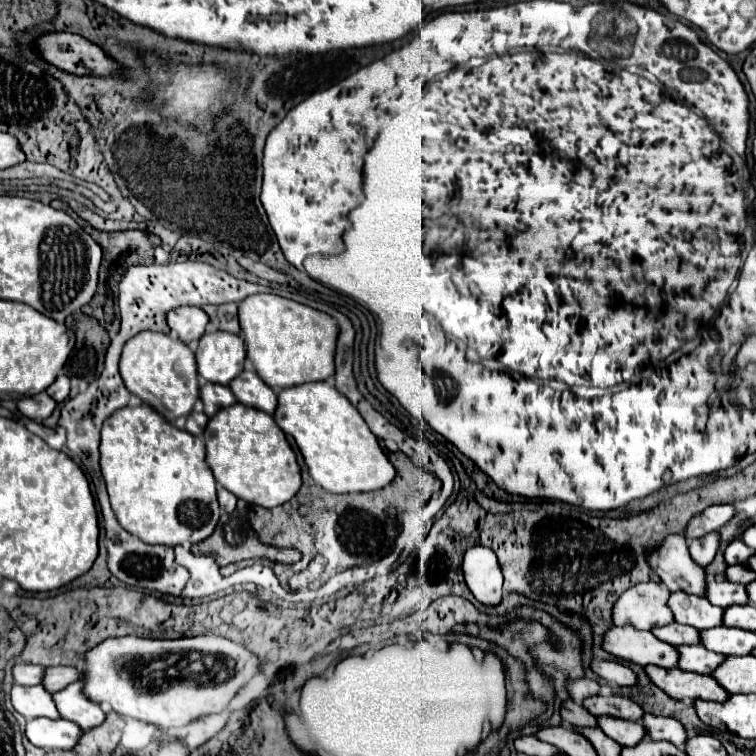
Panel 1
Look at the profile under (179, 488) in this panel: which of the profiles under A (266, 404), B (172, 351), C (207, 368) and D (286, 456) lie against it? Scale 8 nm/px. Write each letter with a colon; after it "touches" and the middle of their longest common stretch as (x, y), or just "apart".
A: apart
B: touches (157, 412)
C: apart
D: touches (207, 463)

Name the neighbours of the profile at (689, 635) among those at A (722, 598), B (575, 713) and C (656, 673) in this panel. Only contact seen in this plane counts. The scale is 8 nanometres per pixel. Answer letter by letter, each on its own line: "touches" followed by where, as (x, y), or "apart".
A: apart
B: apart
C: apart

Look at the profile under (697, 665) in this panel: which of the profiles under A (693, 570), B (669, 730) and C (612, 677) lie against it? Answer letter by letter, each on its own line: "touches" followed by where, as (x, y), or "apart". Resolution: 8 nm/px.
A: apart
B: apart
C: apart

